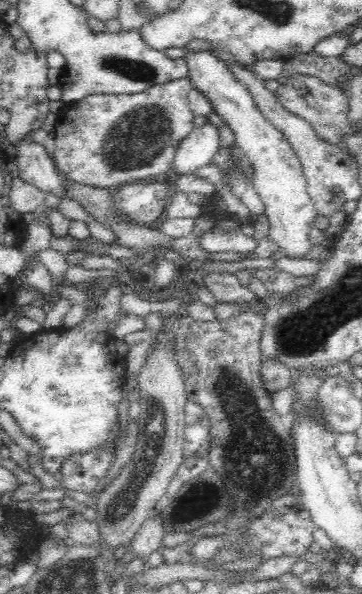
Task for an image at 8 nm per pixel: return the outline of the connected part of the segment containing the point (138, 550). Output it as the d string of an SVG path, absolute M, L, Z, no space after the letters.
M151 516L139 528L139 531L130 542L129 548L133 551L134 558L141 559L146 563L151 552L155 552L162 546L166 535L165 526L162 524L162 516Z

